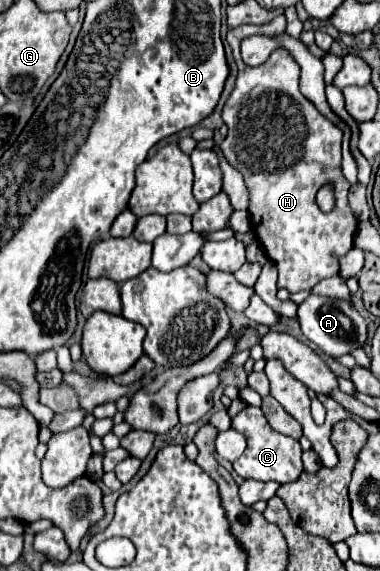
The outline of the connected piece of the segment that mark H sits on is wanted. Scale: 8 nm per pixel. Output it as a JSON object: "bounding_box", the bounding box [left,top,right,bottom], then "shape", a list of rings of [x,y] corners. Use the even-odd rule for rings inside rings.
{"bounding_box":[220,16,358,294],"shape":[[[284,16],[264,26],[244,24],[228,30],[226,40],[238,64],[238,80],[222,110],[228,136],[220,148],[226,160],[244,176],[250,192],[250,222],[266,256],[278,268],[278,288],[286,288],[294,294],[312,290],[316,282],[338,276],[338,260],[354,248],[358,224],[346,202],[350,184],[340,170],[342,132],[330,120],[322,118],[312,102],[300,94],[300,66],[296,66],[296,60],[284,48],[272,52],[270,58],[256,68],[246,66],[240,58],[240,42],[244,38],[254,34],[276,38],[284,32]],[[326,184],[334,188],[336,206],[332,212],[322,212],[316,204],[316,194]]]}

